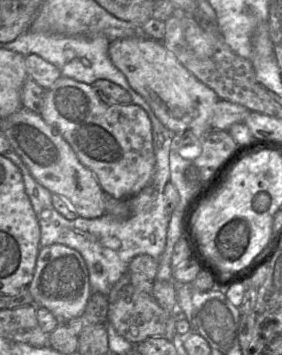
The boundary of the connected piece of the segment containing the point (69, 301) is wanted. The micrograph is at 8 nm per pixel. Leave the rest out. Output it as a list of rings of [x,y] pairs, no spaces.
[[[58,243],[40,249],[33,279],[27,287],[33,304],[48,309],[57,318],[58,325],[81,315],[91,294],[89,272],[82,255]]]

